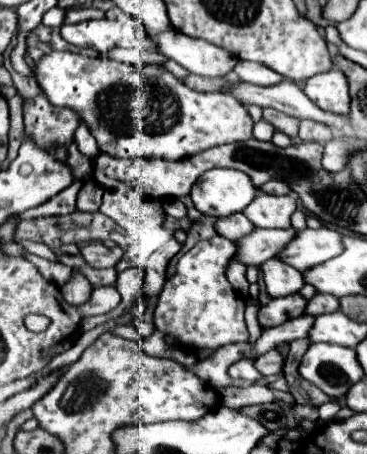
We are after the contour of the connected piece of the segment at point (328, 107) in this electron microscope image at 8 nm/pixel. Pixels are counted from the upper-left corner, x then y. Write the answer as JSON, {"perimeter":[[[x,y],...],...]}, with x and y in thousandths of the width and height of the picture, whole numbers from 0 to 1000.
{"perimeter":[[[899,152],[888,161],[866,161],[845,170],[834,178],[828,205],[872,240],[916,253],[948,253],[954,240],[948,178],[926,152]]]}

